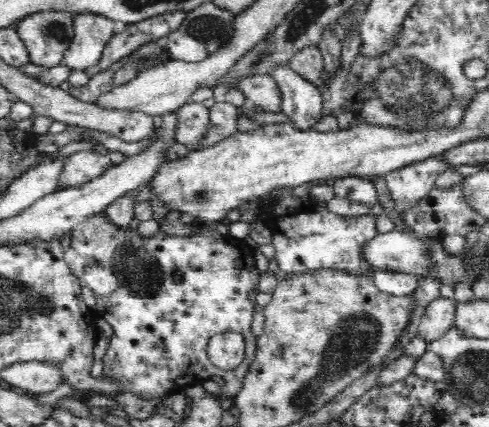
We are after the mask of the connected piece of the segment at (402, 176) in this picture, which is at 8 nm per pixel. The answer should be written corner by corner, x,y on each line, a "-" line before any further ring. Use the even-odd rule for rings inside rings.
429,157
387,173
386,179
395,217
399,217
407,225
404,218
406,210
418,205
419,200
425,198
434,189
433,184
437,176
447,168
449,165
445,161
439,161
437,157

